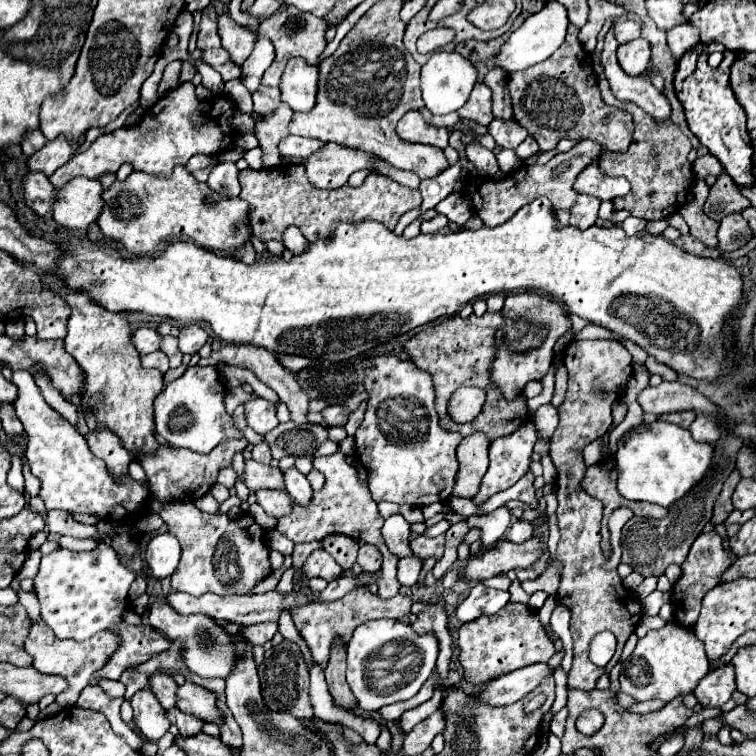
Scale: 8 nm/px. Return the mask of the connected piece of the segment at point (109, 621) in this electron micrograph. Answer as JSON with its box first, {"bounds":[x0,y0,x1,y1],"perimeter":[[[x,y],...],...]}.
{"bounds":[35,540,135,642],"perimeter":[[[99,540],[97,548],[89,552],[73,552],[69,548],[57,548],[51,554],[43,556],[39,574],[35,576],[35,594],[41,604],[41,616],[45,624],[55,632],[55,636],[61,640],[71,638],[83,642],[91,638],[95,632],[107,630],[123,622],[123,612],[129,608],[127,592],[133,580],[135,580],[133,572],[129,572],[125,566],[119,564],[115,550],[109,544]]]}

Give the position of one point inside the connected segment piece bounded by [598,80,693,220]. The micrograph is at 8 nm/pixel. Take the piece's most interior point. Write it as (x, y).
(659, 186)

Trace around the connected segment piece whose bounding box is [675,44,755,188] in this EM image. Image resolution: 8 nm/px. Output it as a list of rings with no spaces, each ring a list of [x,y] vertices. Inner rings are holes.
[[[697,44],[689,50],[677,64],[675,72],[675,90],[677,98],[685,108],[687,124],[691,132],[699,138],[699,142],[721,162],[723,170],[731,176],[731,180],[739,188],[755,186],[753,176],[753,144],[747,130],[747,114],[737,104],[737,98],[729,86],[729,68],[737,56],[723,48],[721,44]],[[711,52],[723,52],[723,62],[717,68],[707,64],[707,56]]]

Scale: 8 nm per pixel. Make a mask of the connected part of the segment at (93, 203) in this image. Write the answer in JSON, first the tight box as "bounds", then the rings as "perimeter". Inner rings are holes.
{"bounds":[53,178,103,230],"perimeter":[[[73,178],[67,186],[57,190],[57,202],[53,208],[53,218],[65,228],[87,230],[89,224],[97,222],[103,210],[103,188],[99,180]]]}

